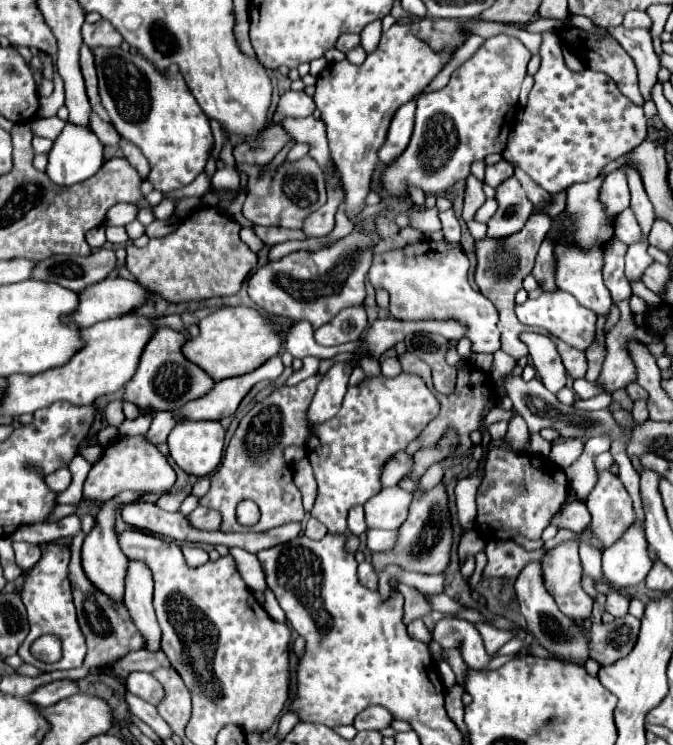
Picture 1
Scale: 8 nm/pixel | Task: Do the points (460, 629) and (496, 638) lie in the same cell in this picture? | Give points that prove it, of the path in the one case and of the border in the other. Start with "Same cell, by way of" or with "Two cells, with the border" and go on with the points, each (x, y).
Two cells, with the border (475, 624), (477, 630), (480, 632), (482, 638), (484, 639), (486, 652), (492, 657)

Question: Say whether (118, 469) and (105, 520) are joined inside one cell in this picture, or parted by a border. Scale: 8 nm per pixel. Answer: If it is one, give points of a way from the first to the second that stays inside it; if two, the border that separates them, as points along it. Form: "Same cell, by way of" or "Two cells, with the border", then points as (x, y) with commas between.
Two cells, with the border (100, 504), (113, 499), (115, 496), (126, 490), (138, 492), (138, 494), (140, 494), (140, 500)

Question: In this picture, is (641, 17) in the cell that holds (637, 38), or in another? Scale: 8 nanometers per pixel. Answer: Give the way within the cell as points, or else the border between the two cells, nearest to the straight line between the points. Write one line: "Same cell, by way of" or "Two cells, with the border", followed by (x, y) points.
Two cells, with the border (621, 25), (625, 29), (649, 29)

